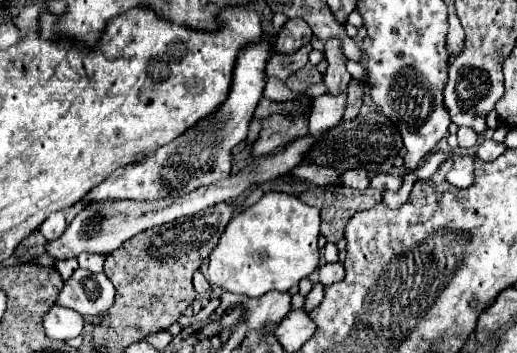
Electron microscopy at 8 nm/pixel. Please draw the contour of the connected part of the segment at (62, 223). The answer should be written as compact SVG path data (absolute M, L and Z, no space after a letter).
M61 211L49 215L47 221L39 227L39 231L43 233L43 237L47 241L53 241L53 239L61 237L61 233L65 233L65 229L67 229L67 221L65 221L65 215Z

